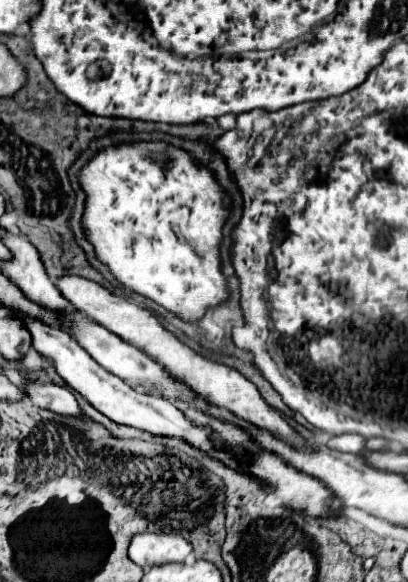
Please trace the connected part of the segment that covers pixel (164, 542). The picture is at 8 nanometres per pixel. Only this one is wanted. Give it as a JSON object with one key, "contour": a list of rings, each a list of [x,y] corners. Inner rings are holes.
{"contour":[[[134,534],[130,540],[128,556],[138,566],[156,566],[166,562],[186,562],[192,552],[192,546],[188,540],[176,534]]]}

